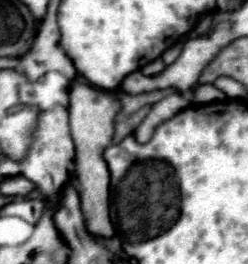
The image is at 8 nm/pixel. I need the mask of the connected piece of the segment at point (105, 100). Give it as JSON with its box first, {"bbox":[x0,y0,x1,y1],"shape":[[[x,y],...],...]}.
{"bbox":[70,81,120,239],"shape":[[[74,81],[70,89],[70,133],[76,147],[74,157],[74,177],[78,181],[78,193],[80,193],[80,207],[86,223],[86,231],[94,237],[110,239],[114,235],[112,223],[110,223],[110,211],[108,211],[108,183],[110,183],[110,171],[106,161],[102,159],[102,151],[112,143],[114,137],[114,117],[120,111],[120,105],[116,99],[112,99],[106,93],[100,93],[92,89],[86,83]]]}

